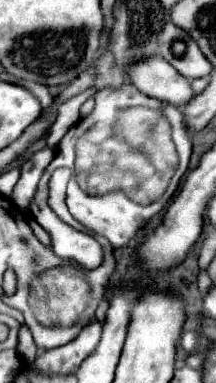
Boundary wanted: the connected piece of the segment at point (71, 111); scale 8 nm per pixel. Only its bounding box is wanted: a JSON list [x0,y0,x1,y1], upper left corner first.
[48,89,96,149]

